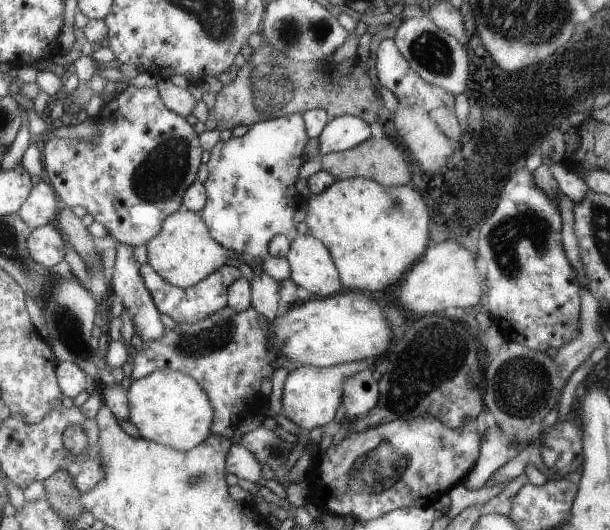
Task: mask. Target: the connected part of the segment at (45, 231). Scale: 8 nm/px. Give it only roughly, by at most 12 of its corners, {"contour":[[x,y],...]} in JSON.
{"contour":[[48,224],[30,232],[27,248],[44,269],[64,260],[61,231]]}

